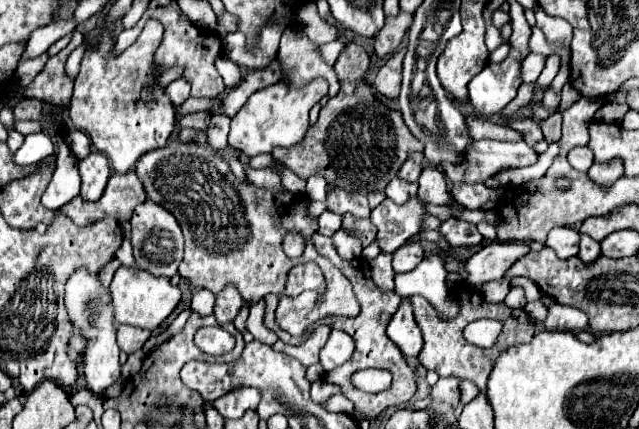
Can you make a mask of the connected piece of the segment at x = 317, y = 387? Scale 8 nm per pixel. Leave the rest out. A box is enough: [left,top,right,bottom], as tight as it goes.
[311,381,339,405]

